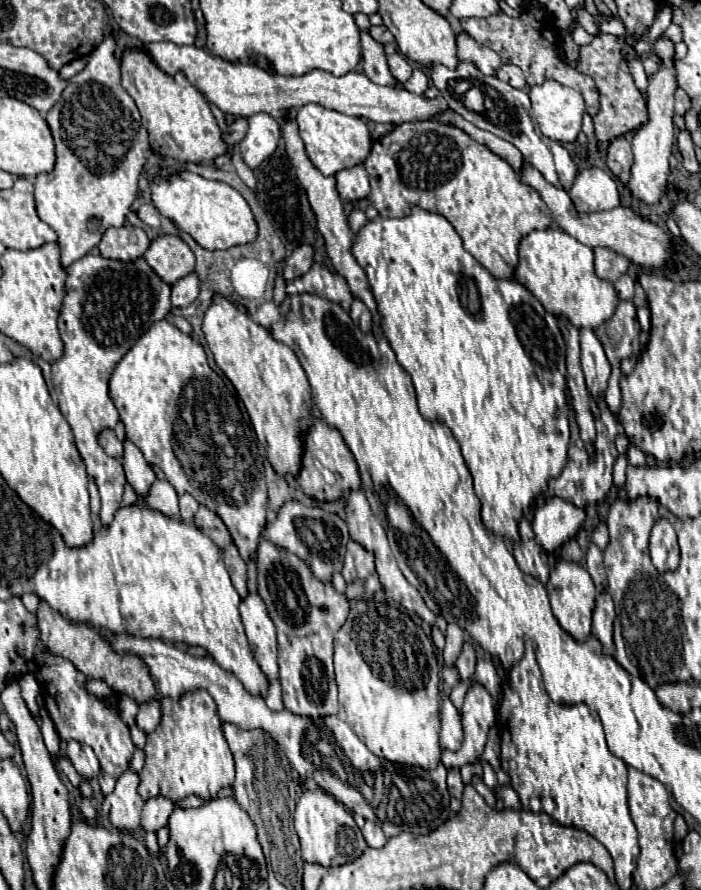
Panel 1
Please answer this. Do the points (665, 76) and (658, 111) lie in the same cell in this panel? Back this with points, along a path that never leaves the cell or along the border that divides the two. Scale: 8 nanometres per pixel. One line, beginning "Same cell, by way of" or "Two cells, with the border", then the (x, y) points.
Same cell, by way of (662, 94)

